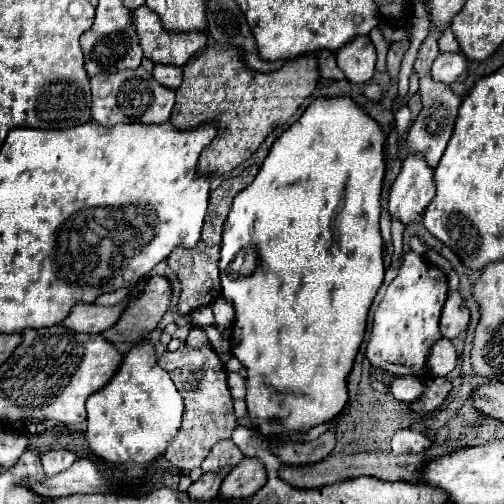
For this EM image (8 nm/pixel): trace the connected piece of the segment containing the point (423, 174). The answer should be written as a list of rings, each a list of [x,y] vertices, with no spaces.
[[[406,155],[390,191],[390,213],[404,225],[412,223],[434,199],[434,171],[420,155]]]

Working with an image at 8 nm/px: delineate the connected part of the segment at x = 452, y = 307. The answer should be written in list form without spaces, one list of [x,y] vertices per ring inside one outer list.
[[[450,291],[440,319],[442,335],[448,339],[458,337],[462,331],[466,331],[468,321],[470,321],[470,309],[466,307],[466,301],[460,297],[458,291]]]

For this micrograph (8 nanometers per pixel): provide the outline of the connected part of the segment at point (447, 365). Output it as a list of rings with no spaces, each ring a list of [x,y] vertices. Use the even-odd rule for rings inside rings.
[[[440,339],[428,355],[428,371],[434,375],[446,377],[450,371],[454,371],[456,363],[458,363],[456,347],[452,343],[446,343],[444,339]]]

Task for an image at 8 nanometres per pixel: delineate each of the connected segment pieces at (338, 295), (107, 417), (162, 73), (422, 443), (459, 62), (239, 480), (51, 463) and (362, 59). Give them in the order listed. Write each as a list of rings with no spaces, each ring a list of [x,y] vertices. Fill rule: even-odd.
[[[348,97],[316,99],[304,111],[304,115],[274,141],[256,179],[244,191],[236,195],[230,215],[224,223],[222,247],[220,247],[220,281],[222,281],[222,295],[232,303],[236,311],[230,351],[234,357],[240,359],[240,363],[246,369],[246,389],[248,389],[246,405],[248,405],[252,427],[266,437],[306,433],[316,425],[332,421],[348,403],[348,375],[352,371],[358,347],[366,333],[366,319],[368,319],[372,299],[384,281],[382,237],[378,227],[380,225],[380,191],[382,191],[384,171],[386,171],[384,141],[386,141],[386,135],[380,129],[380,125],[372,121],[364,113],[364,109],[360,109],[352,99]]]
[[[136,343],[134,349],[124,355],[124,361],[118,373],[112,377],[112,381],[104,389],[88,397],[86,411],[88,411],[86,441],[90,451],[98,459],[102,459],[108,465],[108,469],[120,471],[124,485],[134,485],[146,477],[146,471],[150,469],[152,461],[166,453],[166,447],[170,445],[170,441],[176,437],[180,429],[184,405],[170,375],[156,363],[154,347],[150,343]]]
[[[154,65],[152,75],[158,83],[162,83],[164,87],[170,89],[178,89],[182,83],[182,67],[174,67],[174,65]]]
[[[402,429],[392,437],[392,453],[396,453],[396,455],[422,453],[428,447],[430,447],[430,439],[412,429]]]
[[[440,53],[432,65],[432,79],[452,85],[468,77],[468,61],[462,53]]]
[[[244,457],[244,461],[226,475],[226,479],[220,485],[220,499],[232,501],[232,499],[250,499],[254,493],[258,493],[266,483],[266,469],[264,465],[254,457]]]
[[[60,449],[60,451],[44,453],[40,459],[42,459],[42,465],[44,465],[44,473],[46,475],[56,475],[56,473],[68,469],[76,461],[76,455],[66,451],[66,449]]]
[[[360,35],[352,43],[338,49],[336,61],[350,83],[366,83],[374,75],[376,51],[372,41],[366,35]]]

